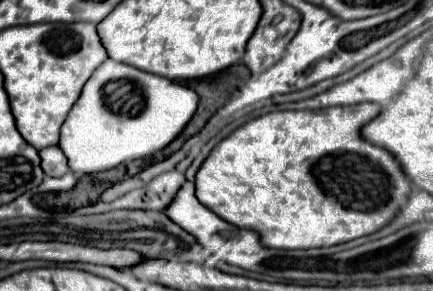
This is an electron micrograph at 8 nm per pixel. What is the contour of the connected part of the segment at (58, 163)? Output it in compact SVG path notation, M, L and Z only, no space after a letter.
M58 146L42 148L38 154L42 158L42 170L46 176L64 176L68 172L66 156Z

